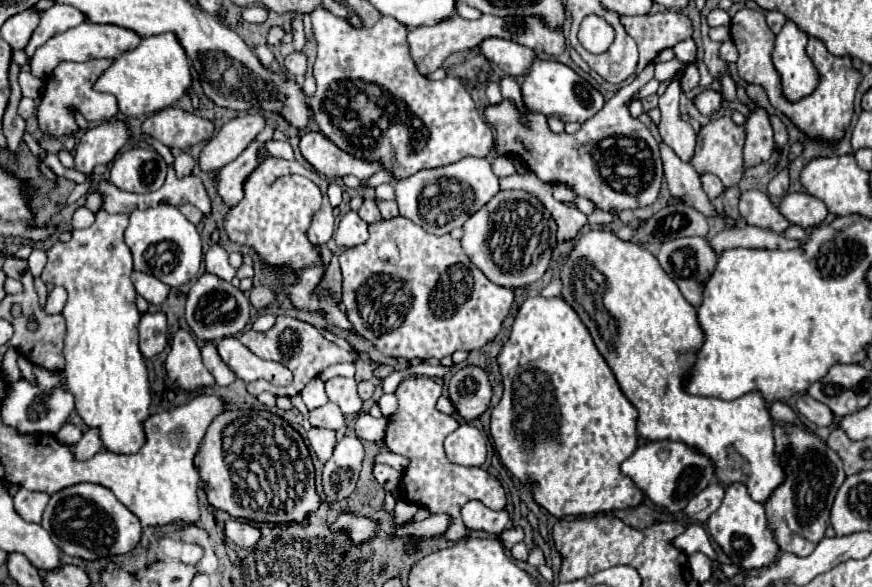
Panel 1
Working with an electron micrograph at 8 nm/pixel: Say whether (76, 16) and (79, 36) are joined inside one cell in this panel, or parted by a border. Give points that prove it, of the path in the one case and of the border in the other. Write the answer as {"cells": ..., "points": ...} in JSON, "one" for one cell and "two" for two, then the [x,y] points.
{"cells":"two","points":[[29,62],[33,59],[35,52],[43,44],[46,44],[49,38],[62,34],[86,21]]}

